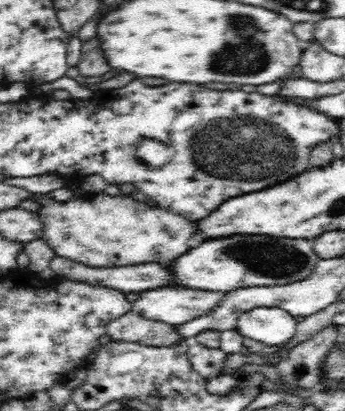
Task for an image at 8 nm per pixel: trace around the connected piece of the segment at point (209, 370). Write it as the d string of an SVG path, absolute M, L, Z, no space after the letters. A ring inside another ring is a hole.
M194 342L190 343L186 351L186 357L189 357L193 372L207 380L221 374L221 367L225 365L227 355L228 353L220 347L211 349Z

